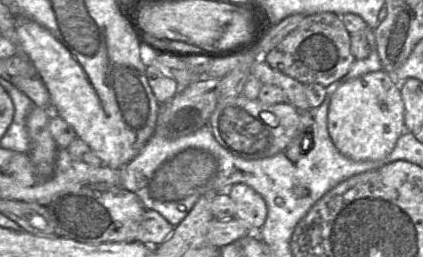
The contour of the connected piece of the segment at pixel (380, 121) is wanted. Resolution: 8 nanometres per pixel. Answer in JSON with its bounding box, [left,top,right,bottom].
[327,70,405,161]

